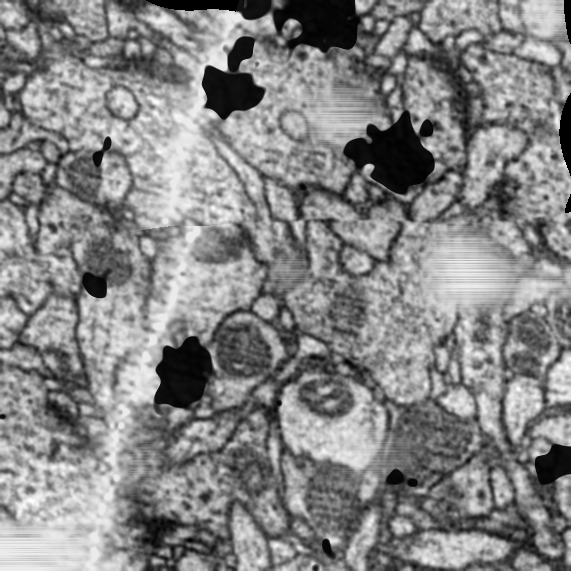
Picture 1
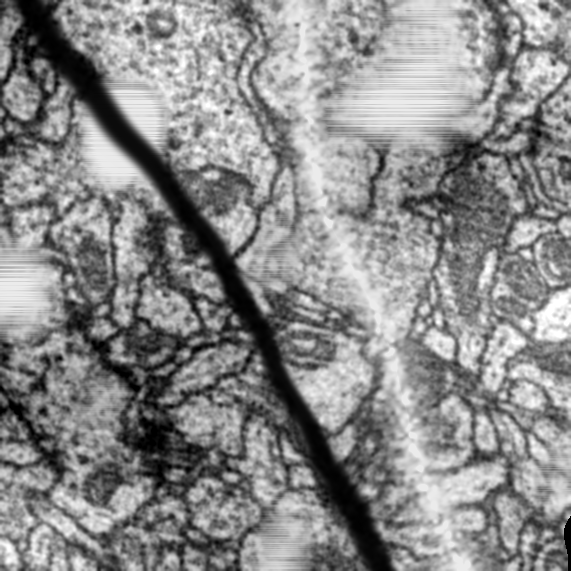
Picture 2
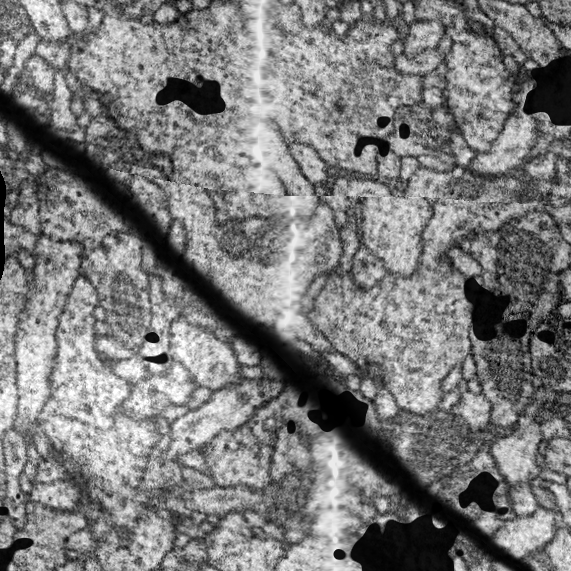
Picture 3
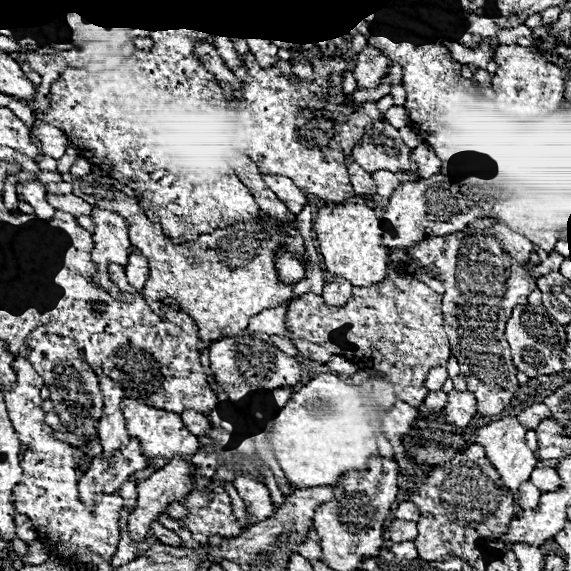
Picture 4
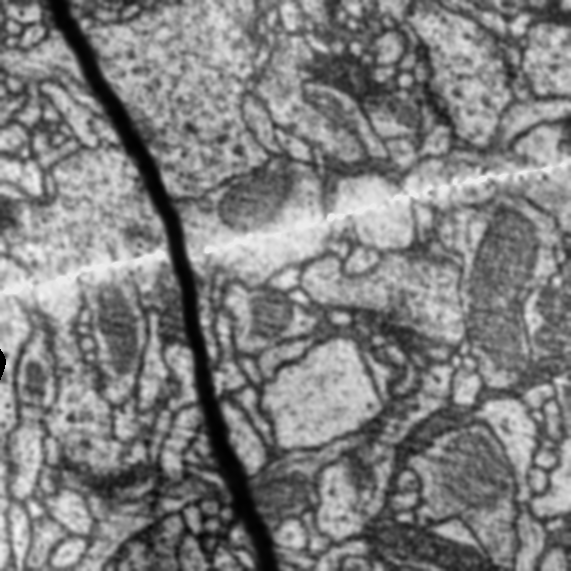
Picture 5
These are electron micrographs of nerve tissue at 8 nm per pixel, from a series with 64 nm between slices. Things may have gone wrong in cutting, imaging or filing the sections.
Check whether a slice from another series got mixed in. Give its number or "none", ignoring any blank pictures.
none

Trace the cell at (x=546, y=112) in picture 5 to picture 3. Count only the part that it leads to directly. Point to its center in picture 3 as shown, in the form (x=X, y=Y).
(x=518, y=136)

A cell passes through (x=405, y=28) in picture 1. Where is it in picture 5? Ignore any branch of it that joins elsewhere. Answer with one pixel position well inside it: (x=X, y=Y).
(x=390, y=46)

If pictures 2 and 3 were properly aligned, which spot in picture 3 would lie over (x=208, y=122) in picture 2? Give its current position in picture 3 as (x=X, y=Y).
(x=221, y=166)

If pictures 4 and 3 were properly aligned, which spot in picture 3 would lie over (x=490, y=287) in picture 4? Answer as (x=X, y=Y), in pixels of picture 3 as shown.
(x=526, y=292)

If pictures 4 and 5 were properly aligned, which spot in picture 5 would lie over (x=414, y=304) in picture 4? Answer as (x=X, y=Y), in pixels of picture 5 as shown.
(x=434, y=275)

